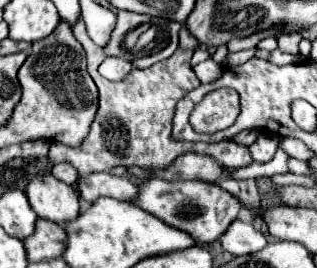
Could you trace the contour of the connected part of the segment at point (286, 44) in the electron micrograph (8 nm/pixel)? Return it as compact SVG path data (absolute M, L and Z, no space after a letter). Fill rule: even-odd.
M279 35L277 37L277 45L279 45L279 49L281 51L285 51L285 53L291 53L291 55L299 55L299 47L297 47L297 43L299 43L299 39L301 39L301 35Z

